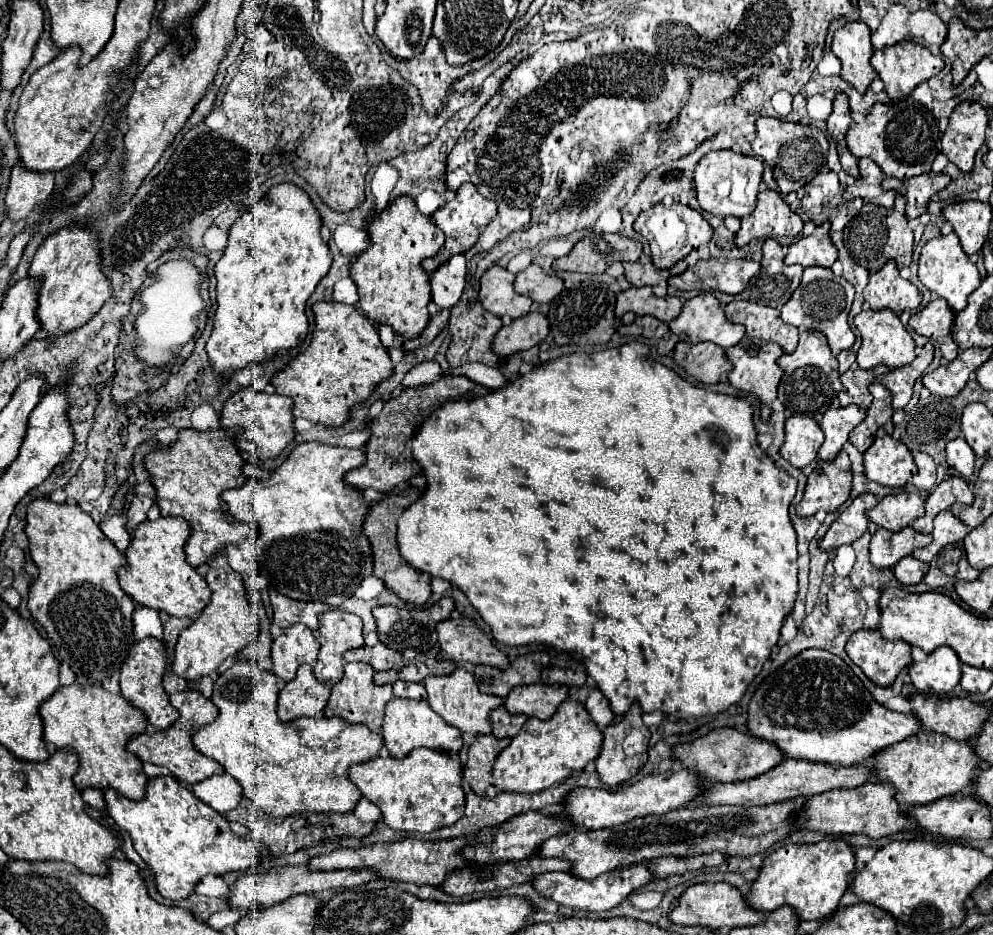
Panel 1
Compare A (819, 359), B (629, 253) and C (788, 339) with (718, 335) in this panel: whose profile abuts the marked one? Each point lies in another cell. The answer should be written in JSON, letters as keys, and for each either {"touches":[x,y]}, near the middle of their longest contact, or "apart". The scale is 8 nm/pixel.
{"A":"apart","B":"apart","C":{"touches":[733,321]}}

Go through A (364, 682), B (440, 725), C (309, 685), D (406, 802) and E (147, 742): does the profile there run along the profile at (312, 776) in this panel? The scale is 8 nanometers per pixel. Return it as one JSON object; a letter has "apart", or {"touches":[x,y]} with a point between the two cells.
{"A":{"touches":[351,723]},"B":{"touches":[382,737]},"C":{"touches":[295,719]},"D":{"touches":[350,778]},"E":{"touches":[203,727]}}

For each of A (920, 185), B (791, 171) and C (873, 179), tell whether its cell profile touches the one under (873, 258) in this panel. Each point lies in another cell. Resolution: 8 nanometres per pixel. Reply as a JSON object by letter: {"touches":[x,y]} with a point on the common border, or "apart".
{"A":{"touches":[905,205]},"B":"apart","C":{"touches":[880,205]}}

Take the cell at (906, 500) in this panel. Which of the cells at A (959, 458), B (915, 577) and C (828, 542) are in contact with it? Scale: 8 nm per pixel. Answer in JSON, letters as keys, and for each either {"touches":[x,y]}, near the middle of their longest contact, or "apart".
{"A":"apart","B":"apart","C":{"touches":[869,509]}}

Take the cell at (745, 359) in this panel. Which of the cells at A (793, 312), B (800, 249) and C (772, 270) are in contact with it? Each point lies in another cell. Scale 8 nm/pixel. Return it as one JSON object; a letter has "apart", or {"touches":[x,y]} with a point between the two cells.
{"A":"apart","B":"apart","C":"apart"}

